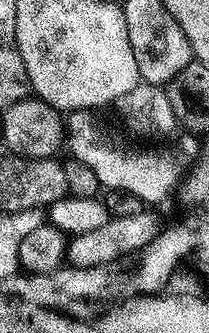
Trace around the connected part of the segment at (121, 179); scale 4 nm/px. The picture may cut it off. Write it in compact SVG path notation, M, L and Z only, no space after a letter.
M73 110L67 115L66 146L71 157L82 160L88 167L94 168L98 180L107 191L134 192L134 196L138 196L145 204L164 202L171 194L173 197L186 174L183 160L168 150L161 152L160 164L148 164L146 159L140 158L136 150L126 151L124 158L108 158L106 151L96 148L100 142L100 122L96 116L91 110Z

